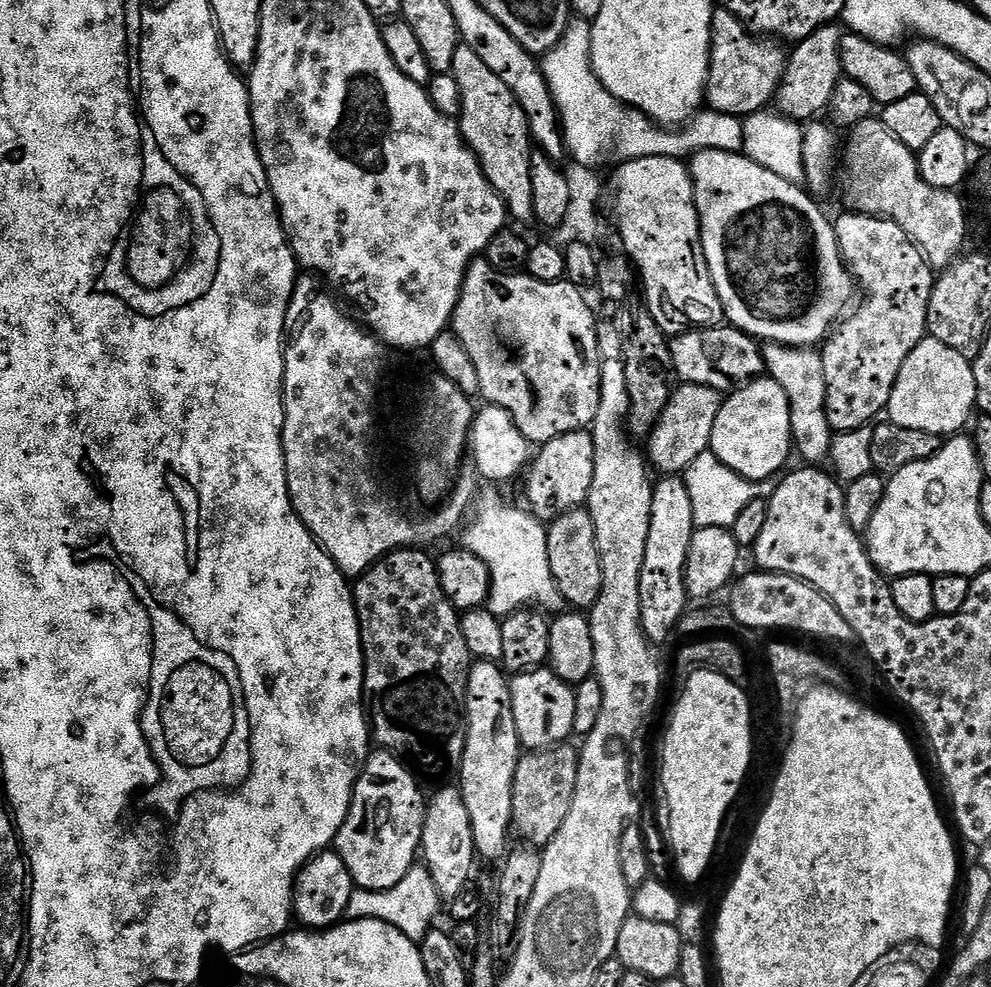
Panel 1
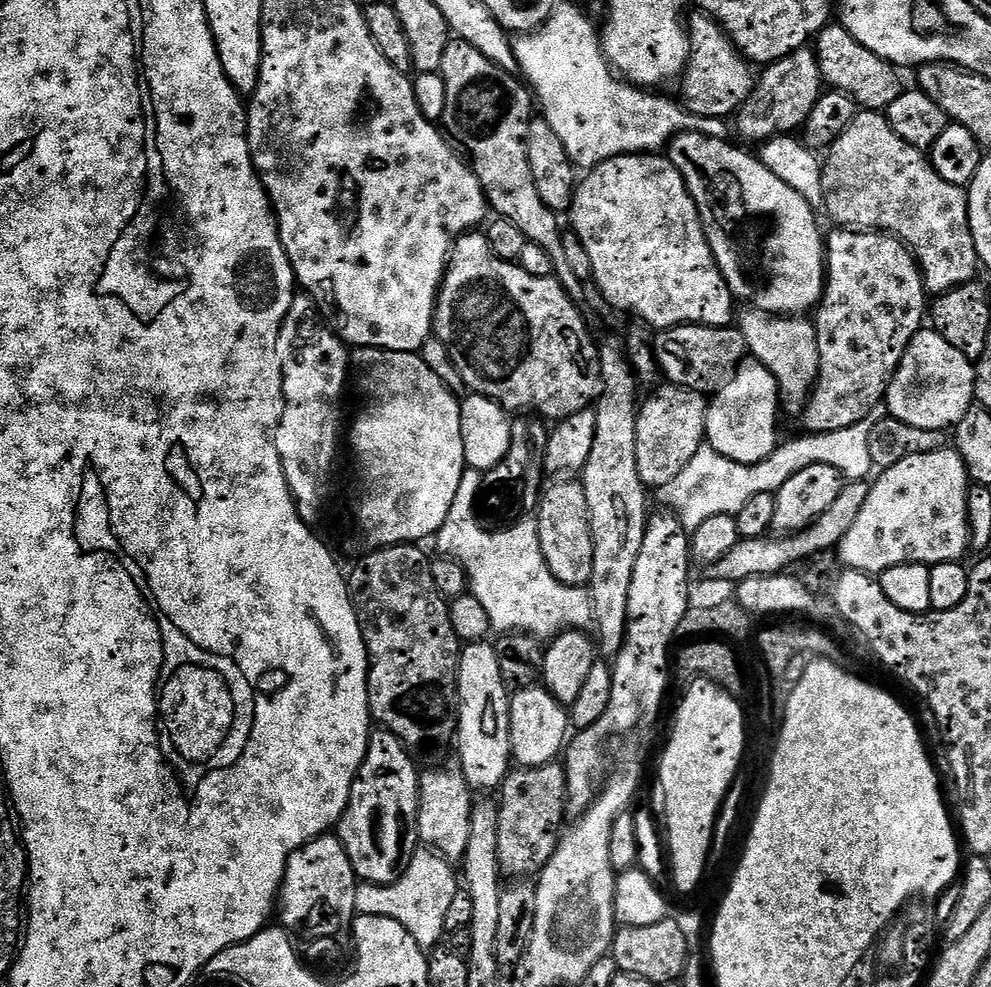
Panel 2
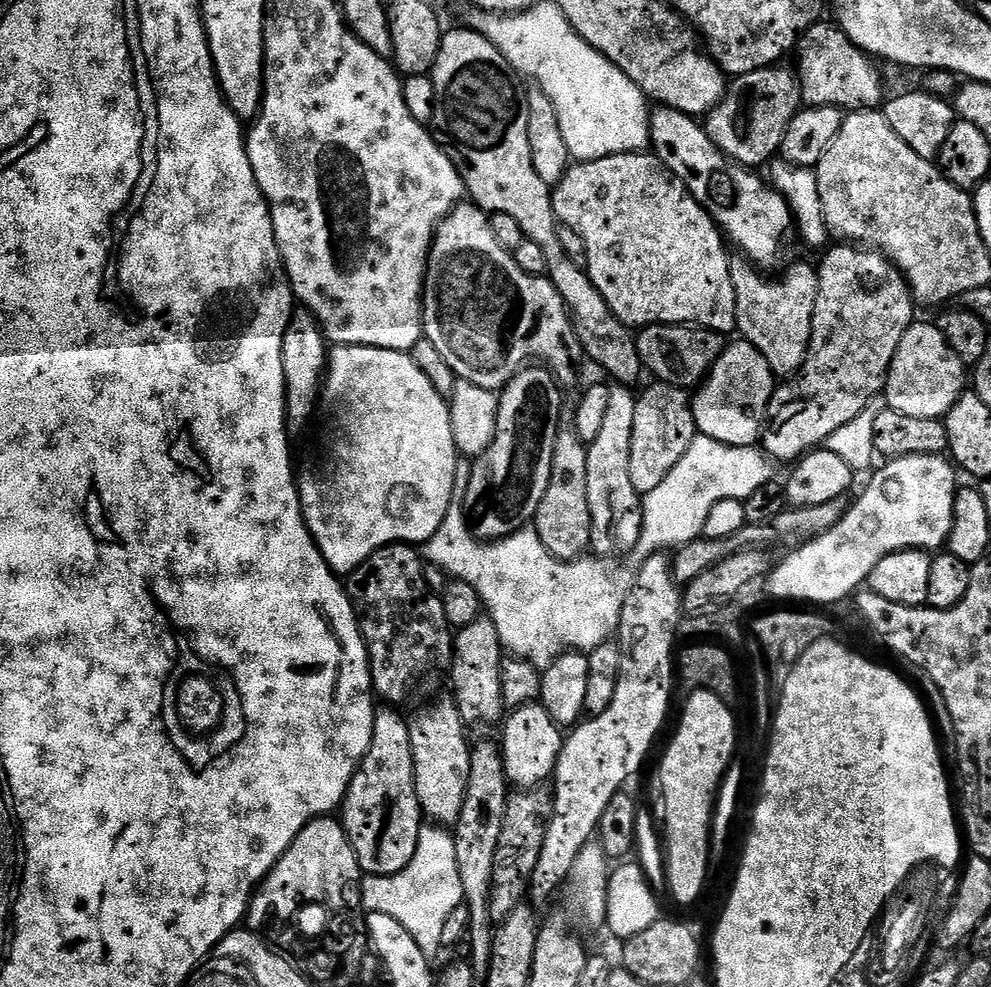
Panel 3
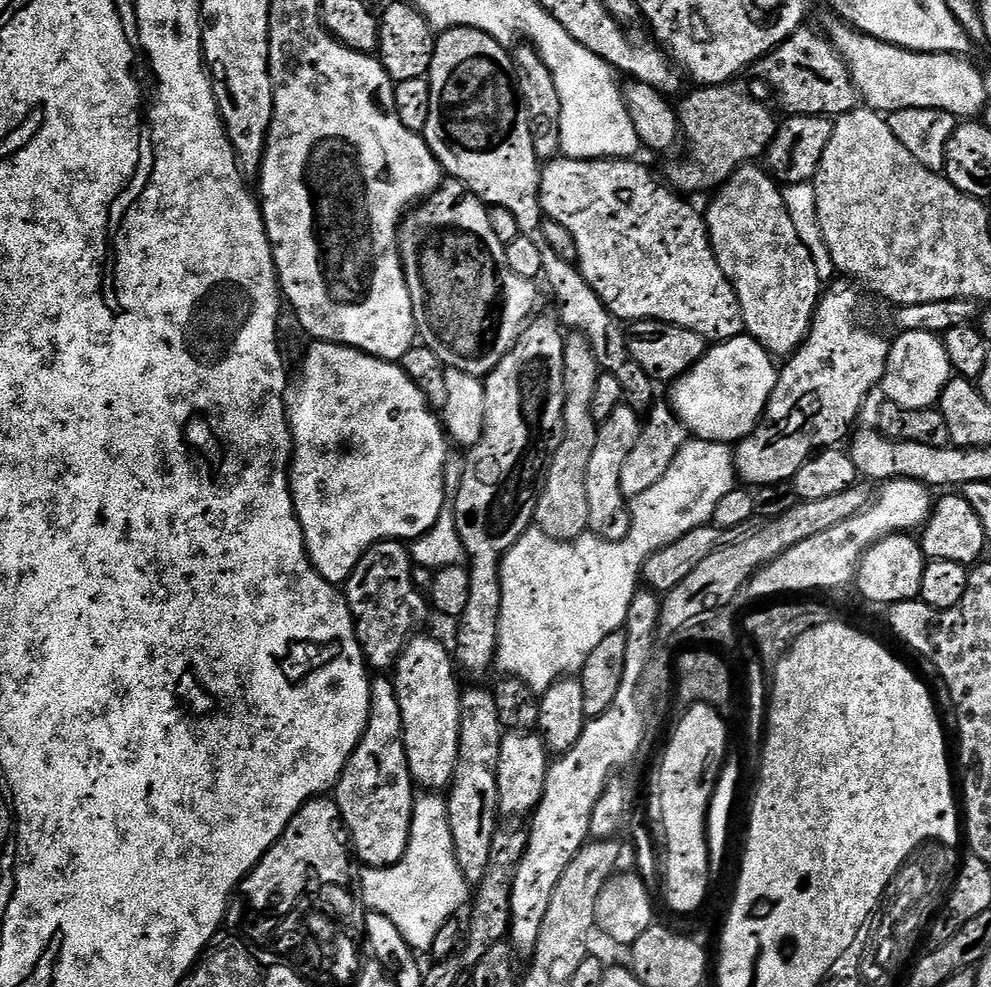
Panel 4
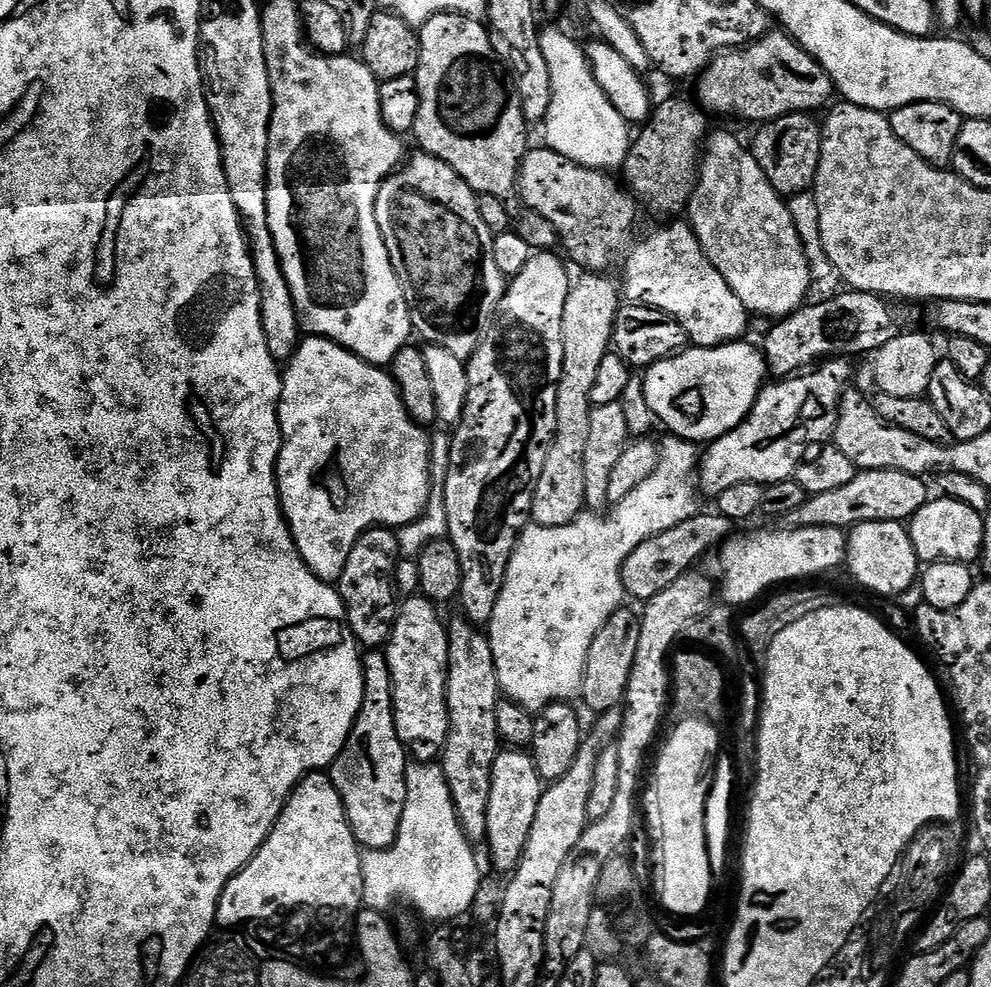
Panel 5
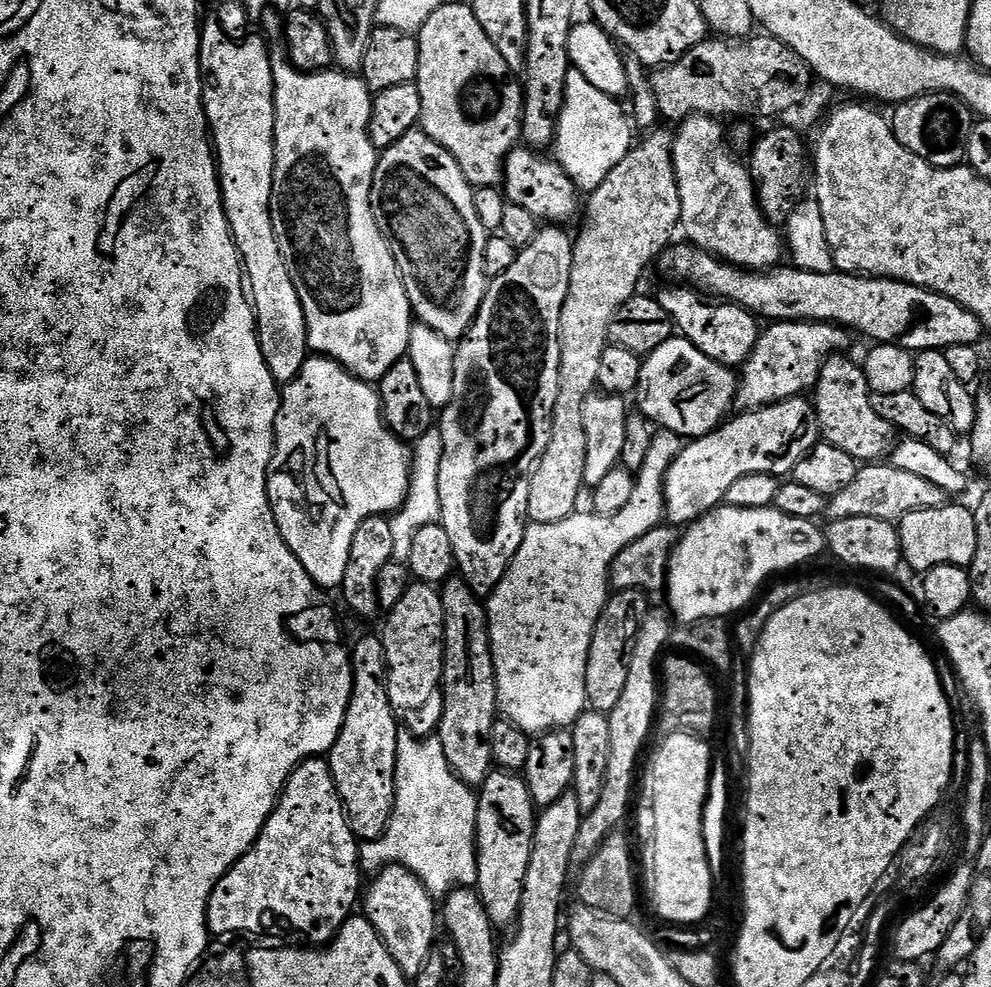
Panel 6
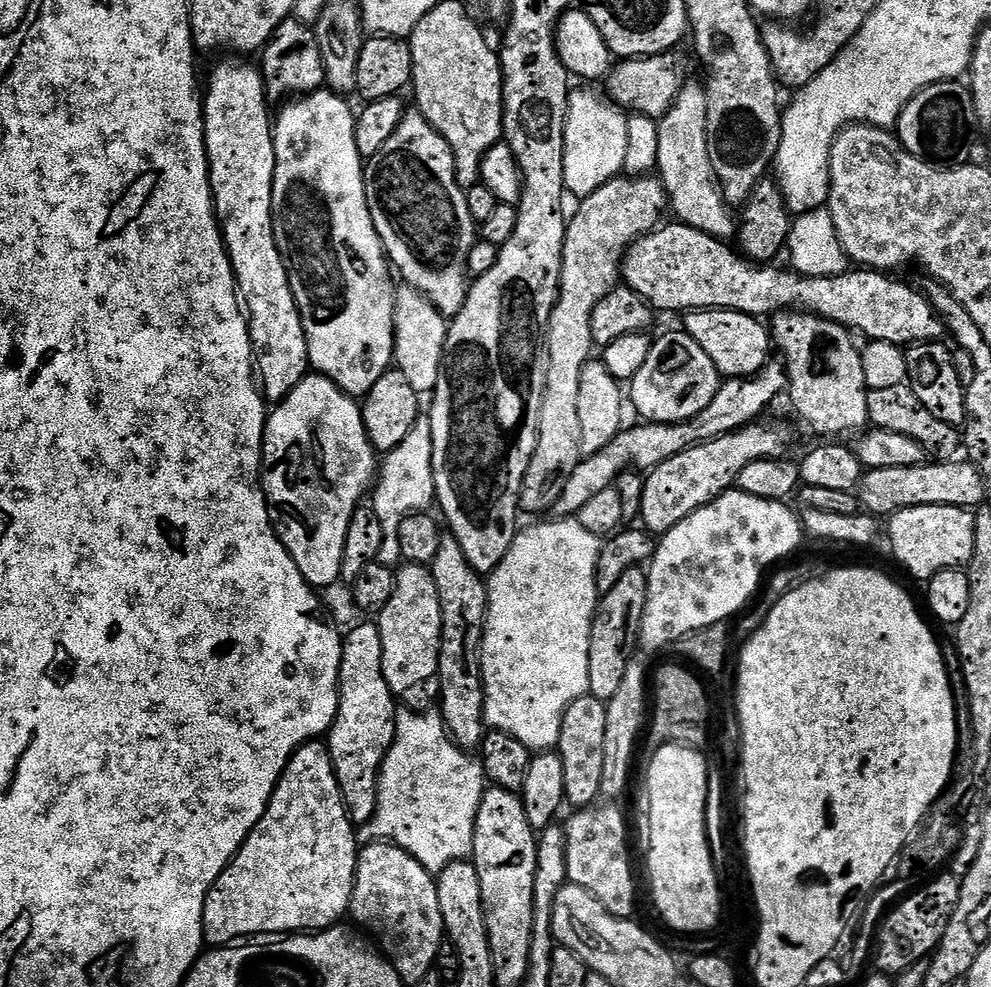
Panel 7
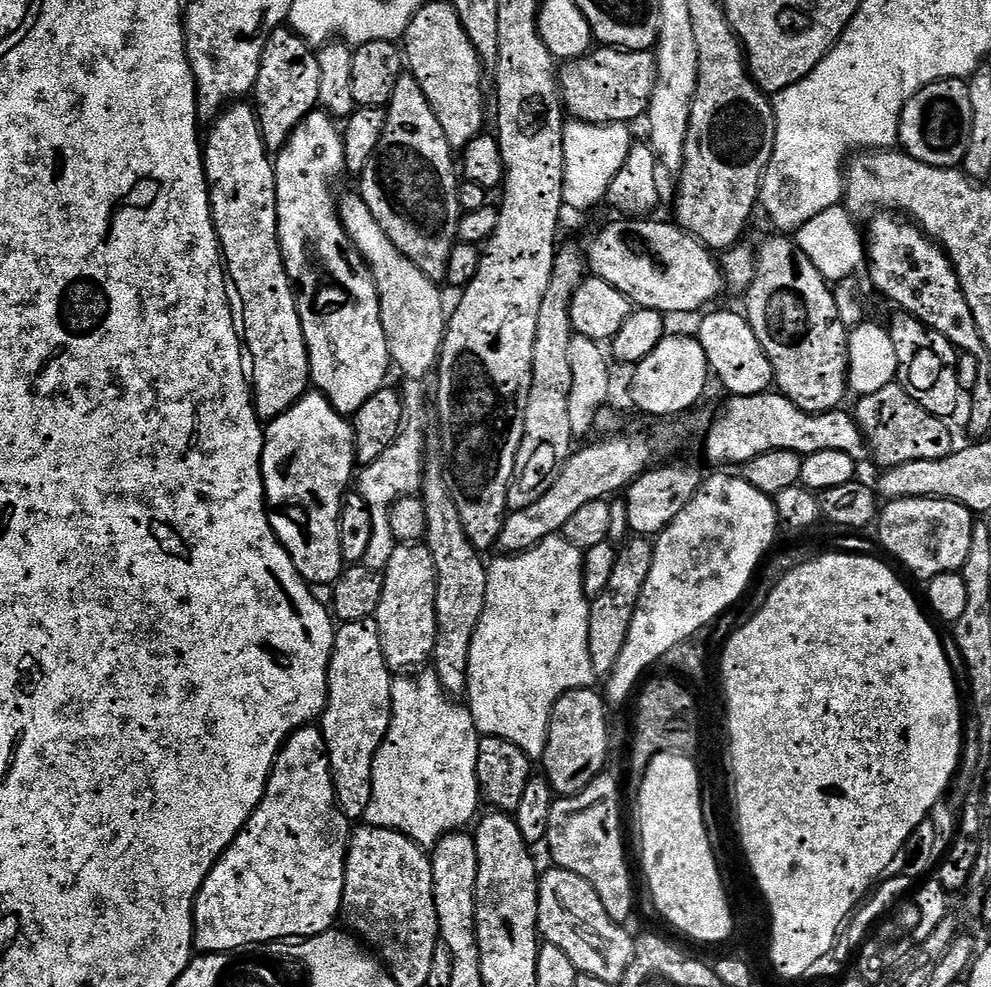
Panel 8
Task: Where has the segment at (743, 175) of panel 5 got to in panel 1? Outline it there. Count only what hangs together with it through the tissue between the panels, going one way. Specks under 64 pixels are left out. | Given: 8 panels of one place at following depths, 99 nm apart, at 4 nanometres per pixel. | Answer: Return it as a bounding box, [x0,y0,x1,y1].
[762,343,833,466]

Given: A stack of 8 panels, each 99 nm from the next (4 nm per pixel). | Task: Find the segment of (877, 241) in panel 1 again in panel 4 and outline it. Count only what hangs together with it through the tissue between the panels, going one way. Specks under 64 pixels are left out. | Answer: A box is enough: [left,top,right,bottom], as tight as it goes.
[735,278,890,486]

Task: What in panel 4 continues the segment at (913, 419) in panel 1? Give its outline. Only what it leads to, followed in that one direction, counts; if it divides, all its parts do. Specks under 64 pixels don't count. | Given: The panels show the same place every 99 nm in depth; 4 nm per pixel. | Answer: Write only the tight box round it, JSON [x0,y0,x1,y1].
[882,331,954,410]

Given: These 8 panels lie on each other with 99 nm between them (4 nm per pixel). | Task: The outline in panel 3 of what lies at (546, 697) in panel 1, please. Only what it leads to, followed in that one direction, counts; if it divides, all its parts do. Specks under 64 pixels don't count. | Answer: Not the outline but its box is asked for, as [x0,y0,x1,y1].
[499,702,565,790]

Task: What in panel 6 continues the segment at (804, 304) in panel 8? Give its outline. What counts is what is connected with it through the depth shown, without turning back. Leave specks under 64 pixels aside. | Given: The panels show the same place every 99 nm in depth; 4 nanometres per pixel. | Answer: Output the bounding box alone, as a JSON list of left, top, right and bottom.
[814,354,898,462]

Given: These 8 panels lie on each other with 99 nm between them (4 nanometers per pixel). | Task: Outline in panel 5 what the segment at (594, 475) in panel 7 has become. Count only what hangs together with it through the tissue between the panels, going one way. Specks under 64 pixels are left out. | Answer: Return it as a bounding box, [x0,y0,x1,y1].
[762,290,908,378]

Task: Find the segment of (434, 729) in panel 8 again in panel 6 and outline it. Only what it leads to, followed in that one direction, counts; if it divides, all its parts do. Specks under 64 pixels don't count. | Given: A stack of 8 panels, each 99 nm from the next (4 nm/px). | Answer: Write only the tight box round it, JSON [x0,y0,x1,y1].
[360,730,478,898]

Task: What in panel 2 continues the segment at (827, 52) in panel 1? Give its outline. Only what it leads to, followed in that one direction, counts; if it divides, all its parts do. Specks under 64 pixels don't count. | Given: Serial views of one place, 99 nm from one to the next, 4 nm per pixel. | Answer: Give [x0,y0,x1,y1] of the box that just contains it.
[734,46,825,146]

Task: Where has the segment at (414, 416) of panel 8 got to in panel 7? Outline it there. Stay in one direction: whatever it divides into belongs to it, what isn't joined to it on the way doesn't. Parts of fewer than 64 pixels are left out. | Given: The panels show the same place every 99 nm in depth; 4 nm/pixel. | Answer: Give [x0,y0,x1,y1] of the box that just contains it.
[370,414,436,569]

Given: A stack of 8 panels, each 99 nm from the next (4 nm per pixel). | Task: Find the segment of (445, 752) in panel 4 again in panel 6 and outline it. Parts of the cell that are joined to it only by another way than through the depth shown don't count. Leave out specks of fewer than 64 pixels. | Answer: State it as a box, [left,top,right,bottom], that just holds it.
[382,582,444,713]

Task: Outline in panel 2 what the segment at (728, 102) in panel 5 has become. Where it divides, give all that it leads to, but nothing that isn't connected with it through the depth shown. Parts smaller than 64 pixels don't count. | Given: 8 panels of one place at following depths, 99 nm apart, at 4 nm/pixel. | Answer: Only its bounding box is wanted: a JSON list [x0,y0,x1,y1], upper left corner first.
[814,22,902,113]

